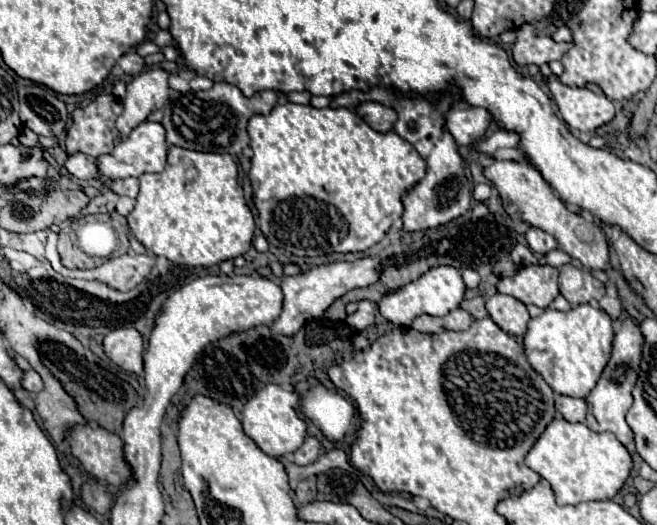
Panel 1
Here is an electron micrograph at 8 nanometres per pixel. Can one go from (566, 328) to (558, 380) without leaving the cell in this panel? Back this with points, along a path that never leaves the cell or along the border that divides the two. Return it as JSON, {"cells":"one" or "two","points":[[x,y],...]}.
{"cells":"one","points":[[557,334],[568,382]]}

